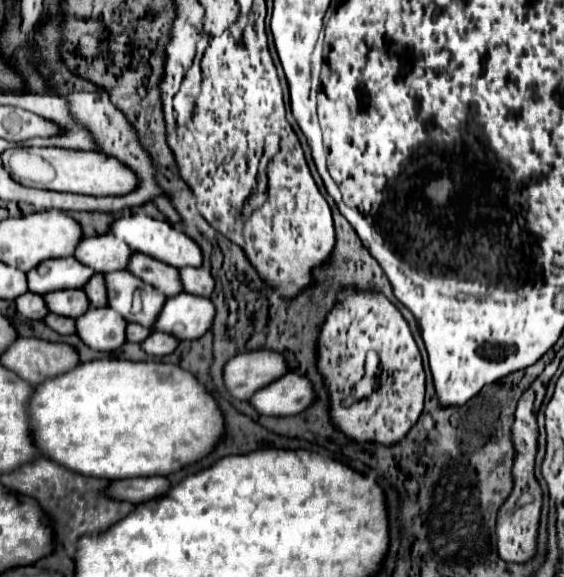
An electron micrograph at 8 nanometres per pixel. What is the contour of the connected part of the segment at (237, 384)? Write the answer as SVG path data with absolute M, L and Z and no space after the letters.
M258 349L230 359L224 367L224 381L232 397L250 399L262 385L276 381L288 371L288 361L282 353Z

